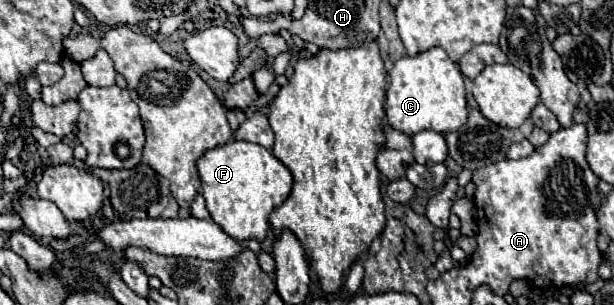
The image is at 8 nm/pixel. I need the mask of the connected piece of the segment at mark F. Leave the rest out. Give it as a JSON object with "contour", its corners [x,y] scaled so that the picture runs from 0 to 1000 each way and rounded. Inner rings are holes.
{"contour":[[[384,456],[336,495],[329,515],[322,515],[319,541],[329,587],[329,639],[336,652],[336,685],[342,692],[342,711],[358,731],[358,744],[365,744],[371,770],[391,790],[430,790],[440,757],[436,705],[472,639],[479,600],[469,548],[456,534],[436,489]]]}

